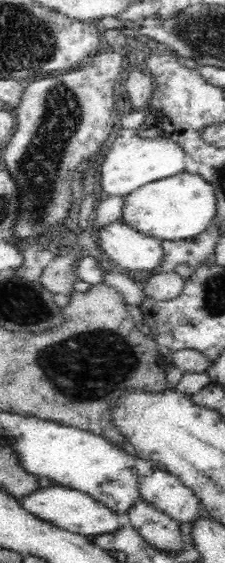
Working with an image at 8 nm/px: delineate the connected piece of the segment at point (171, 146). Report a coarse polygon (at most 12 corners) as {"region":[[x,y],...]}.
{"region":[[119,127],[101,162],[106,195],[186,170],[170,134]]}

